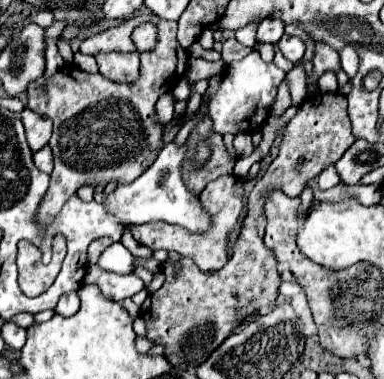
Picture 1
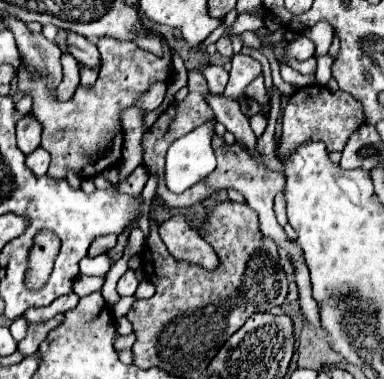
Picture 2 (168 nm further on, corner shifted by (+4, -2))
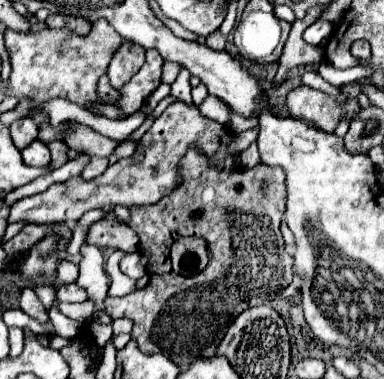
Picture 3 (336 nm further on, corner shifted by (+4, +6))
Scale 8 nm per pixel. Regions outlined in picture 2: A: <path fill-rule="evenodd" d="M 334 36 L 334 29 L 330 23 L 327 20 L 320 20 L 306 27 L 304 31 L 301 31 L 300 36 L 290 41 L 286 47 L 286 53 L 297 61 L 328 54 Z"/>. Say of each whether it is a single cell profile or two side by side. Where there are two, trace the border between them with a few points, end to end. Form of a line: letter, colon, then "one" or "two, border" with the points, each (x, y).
A: two, border (301, 35), (305, 35), (315, 45), (315, 56)

